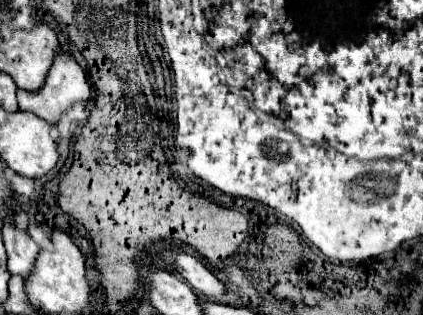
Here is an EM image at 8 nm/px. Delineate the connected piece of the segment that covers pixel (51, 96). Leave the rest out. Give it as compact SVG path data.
M62 49L56 53L56 59L52 61L52 71L48 71L48 79L44 79L44 87L40 87L40 91L20 91L18 89L18 107L22 111L32 111L32 113L36 113L38 117L42 117L50 123L60 119L60 115L72 103L88 105L92 99L94 99L94 91L92 91L92 87L86 79L86 73L76 63L76 59Z

